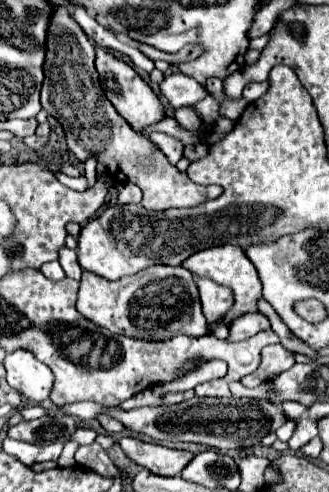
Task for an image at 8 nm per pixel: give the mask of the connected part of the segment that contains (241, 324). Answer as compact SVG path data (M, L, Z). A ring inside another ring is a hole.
M254 312L254 314L242 314L238 318L234 318L230 322L230 336L226 338L226 342L242 342L242 340L248 340L250 336L266 330L270 324L270 320L266 316L262 316L260 312Z

